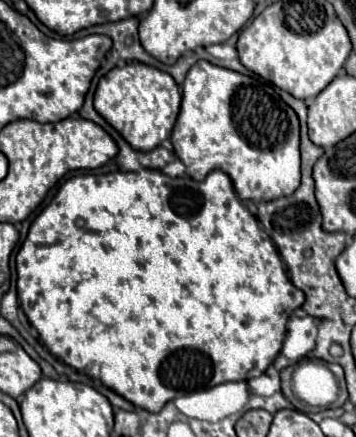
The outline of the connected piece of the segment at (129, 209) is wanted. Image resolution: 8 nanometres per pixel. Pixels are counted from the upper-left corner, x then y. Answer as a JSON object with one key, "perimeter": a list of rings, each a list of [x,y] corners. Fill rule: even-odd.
{"perimeter":[[[141,168],[137,172],[109,172],[109,174],[81,174],[69,178],[51,200],[51,204],[33,220],[25,242],[17,256],[17,294],[25,316],[39,332],[41,342],[51,354],[61,358],[67,366],[101,380],[103,386],[129,400],[133,406],[159,412],[169,400],[177,396],[213,388],[221,382],[249,380],[263,374],[281,352],[287,332],[287,320],[293,310],[301,308],[305,294],[291,284],[279,252],[267,232],[259,226],[257,218],[239,202],[229,176],[221,170],[213,170],[205,180],[197,182],[189,176],[171,178],[161,170]]]}

